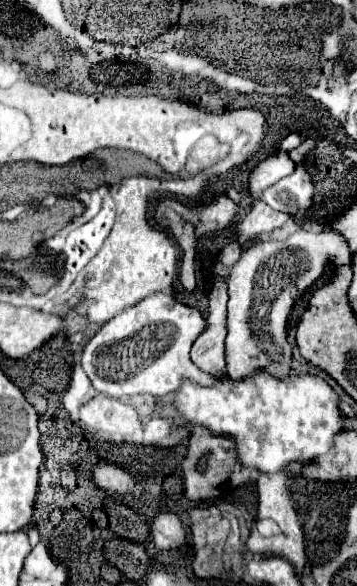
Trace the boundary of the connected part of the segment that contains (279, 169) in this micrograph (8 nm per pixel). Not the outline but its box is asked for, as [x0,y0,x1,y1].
[249,151,295,195]

